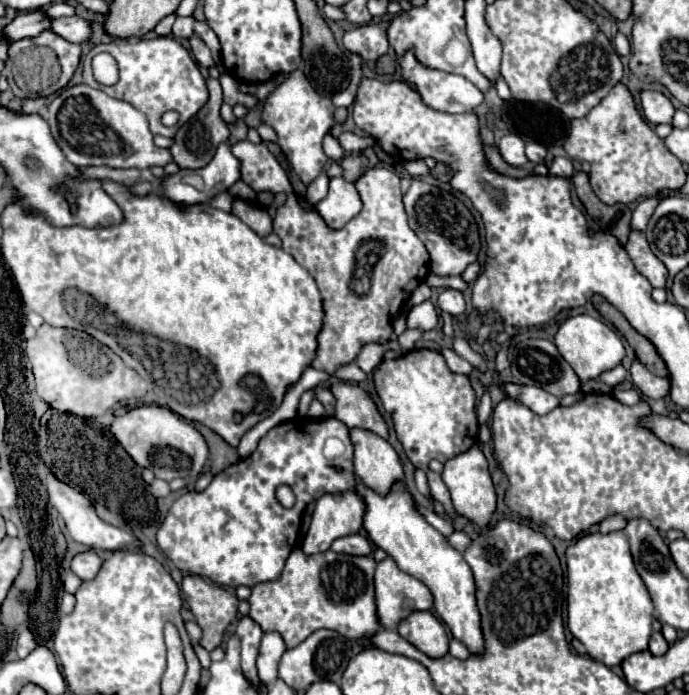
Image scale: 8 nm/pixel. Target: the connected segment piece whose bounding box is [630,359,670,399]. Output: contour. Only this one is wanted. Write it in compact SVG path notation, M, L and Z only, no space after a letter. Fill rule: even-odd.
M638 359L632 363L632 383L634 387L642 393L642 397L648 397L648 399L662 399L668 395L670 391L670 381L664 379L664 377L658 377L654 373L650 373L644 365L638 363Z

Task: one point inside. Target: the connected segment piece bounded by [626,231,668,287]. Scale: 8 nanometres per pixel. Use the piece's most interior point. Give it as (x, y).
(647, 263)

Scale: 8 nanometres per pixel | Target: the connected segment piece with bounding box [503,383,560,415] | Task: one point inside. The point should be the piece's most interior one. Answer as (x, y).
(540, 401)

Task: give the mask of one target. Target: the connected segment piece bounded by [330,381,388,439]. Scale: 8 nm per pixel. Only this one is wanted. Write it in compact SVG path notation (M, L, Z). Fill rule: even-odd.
M340 381L340 383L332 383L330 391L336 399L336 413L334 413L336 419L340 419L346 427L360 427L360 429L364 427L388 439L386 423L364 389L360 389L354 383Z

